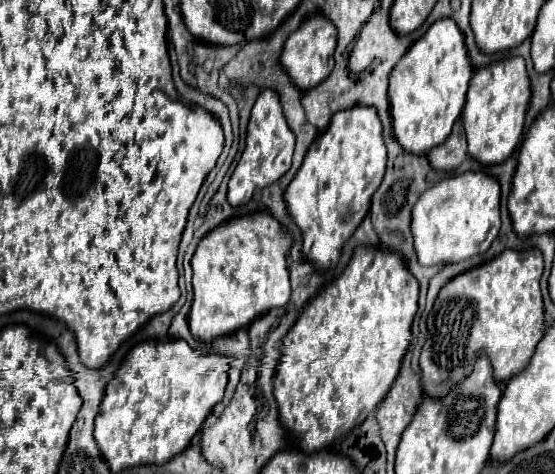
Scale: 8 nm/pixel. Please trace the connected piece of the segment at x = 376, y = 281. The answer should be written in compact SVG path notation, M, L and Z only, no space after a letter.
M380 245L356 247L342 275L306 303L302 315L282 339L282 357L274 377L280 423L300 437L300 449L304 453L316 453L322 451L322 447L328 447L336 437L360 425L386 397L410 345L410 327L416 309L418 281L408 271L400 253L390 253L390 249Z

